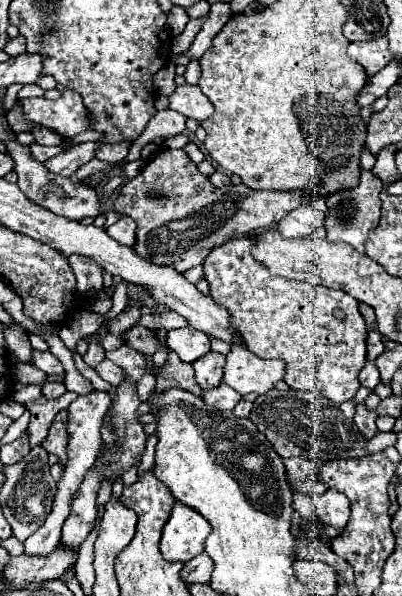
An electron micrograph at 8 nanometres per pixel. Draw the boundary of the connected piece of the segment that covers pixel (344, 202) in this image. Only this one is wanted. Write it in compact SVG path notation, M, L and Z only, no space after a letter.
M360 171L360 181L358 187L352 189L342 189L326 197L328 205L328 215L324 217L324 229L326 229L326 239L328 241L346 241L352 245L358 253L366 253L364 243L368 239L368 233L376 229L380 221L380 193L382 193L384 183L372 173L372 171Z

